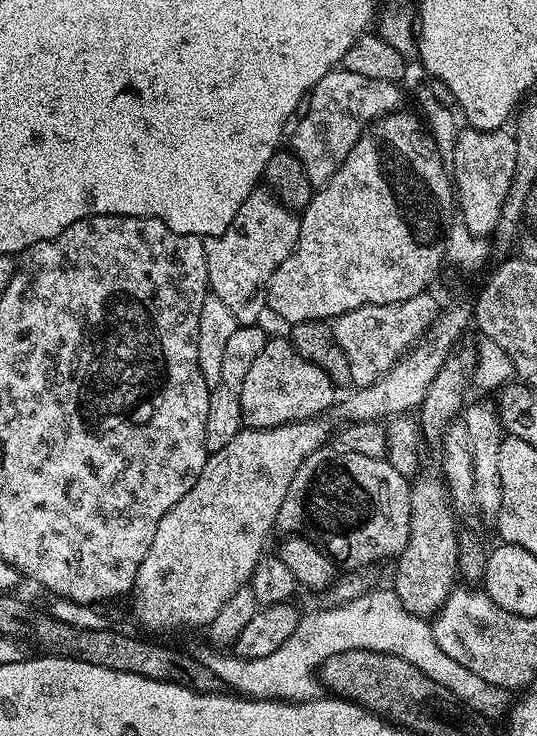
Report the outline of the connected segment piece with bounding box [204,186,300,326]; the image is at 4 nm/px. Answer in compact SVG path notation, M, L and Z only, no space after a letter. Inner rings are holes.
M258 186L242 202L234 222L222 234L204 240L206 270L211 295L222 298L222 303L234 314L237 325L256 324L256 295L265 291L268 279L290 258L300 233L300 217L287 208L267 187Z

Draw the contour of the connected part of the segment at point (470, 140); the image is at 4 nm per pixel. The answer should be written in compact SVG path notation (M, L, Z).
M464 126L456 135L456 145L450 153L450 175L454 181L459 219L472 236L488 238L495 233L510 182L514 178L515 149L515 135L508 130L487 132Z

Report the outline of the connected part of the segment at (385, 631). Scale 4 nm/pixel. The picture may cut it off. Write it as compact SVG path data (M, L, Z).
M391 587L376 588L373 592L365 590L359 596L355 596L353 600L345 600L337 605L337 608L320 608L317 612L305 611L300 617L298 626L294 626L294 634L290 634L290 638L286 638L286 642L282 642L282 646L278 646L278 650L274 650L274 654L266 654L264 658L243 660L241 656L235 654L224 656L228 654L212 650L212 653L206 656L208 668L219 678L225 689L233 690L245 697L299 702L314 700L321 695L322 685L316 675L326 658L330 658L334 654L342 654L346 650L370 650L371 652L385 652L386 654L394 654L398 658L406 658L406 662L418 666L418 670L422 670L426 674L426 678L430 678L435 684L444 681L444 684L458 689L459 693L484 700L490 698L488 696L492 694L492 690L489 684L478 674L474 674L468 668L463 668L454 658L450 658L450 654L446 654L442 650L442 646L438 646L438 642L434 642L431 623L425 617L410 614L410 610L406 610L406 606L402 606L402 602L396 597L396 593Z

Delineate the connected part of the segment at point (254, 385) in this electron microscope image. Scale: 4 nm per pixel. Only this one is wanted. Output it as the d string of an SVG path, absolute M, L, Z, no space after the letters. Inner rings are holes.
M265 339L258 358L254 358L242 382L240 405L243 427L277 428L283 424L293 424L296 420L319 417L328 407L328 411L333 407L336 392L337 385L318 366L314 366L314 362L306 362L306 358L294 350L291 339Z

